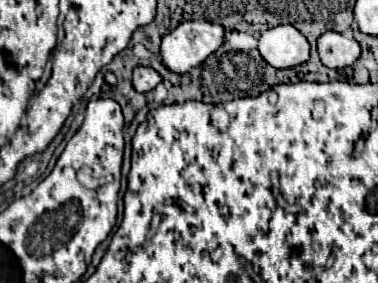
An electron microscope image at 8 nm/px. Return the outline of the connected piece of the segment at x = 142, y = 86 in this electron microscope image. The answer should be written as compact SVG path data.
M135 67L133 71L133 87L137 93L153 91L161 83L161 75L151 67Z

